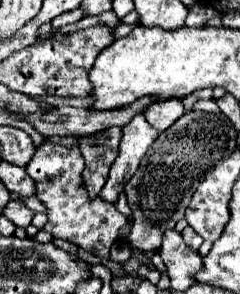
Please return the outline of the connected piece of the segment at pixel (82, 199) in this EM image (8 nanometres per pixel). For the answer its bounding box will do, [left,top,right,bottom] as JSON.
[25,136,131,258]

